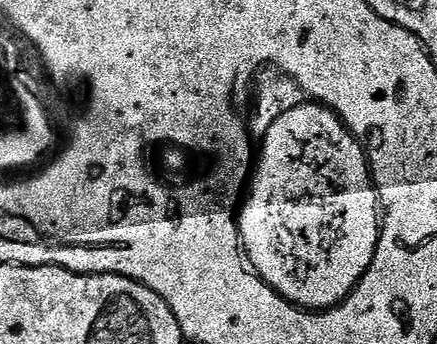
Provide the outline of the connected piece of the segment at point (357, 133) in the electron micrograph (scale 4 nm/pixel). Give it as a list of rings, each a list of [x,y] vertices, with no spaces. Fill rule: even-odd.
[[[324,98],[324,110],[336,120],[336,122],[342,122],[342,128],[344,132],[350,136],[350,140],[358,146],[360,150],[360,156],[362,156],[362,162],[364,162],[364,172],[366,172],[366,180],[368,180],[368,188],[372,192],[372,200],[374,200],[374,228],[376,228],[376,238],[374,238],[374,248],[372,248],[372,254],[366,262],[366,266],[362,266],[362,272],[358,274],[360,278],[356,280],[354,288],[346,294],[346,298],[340,302],[340,300],[334,300],[330,304],[322,304],[322,306],[314,306],[314,304],[306,304],[306,302],[298,302],[290,296],[286,296],[282,290],[278,290],[262,272],[260,268],[254,264],[248,248],[246,248],[246,242],[244,242],[244,234],[240,232],[240,228],[236,226],[234,222],[234,250],[238,250],[238,266],[242,266],[242,274],[250,274],[250,278],[254,278],[254,282],[258,282],[258,286],[266,286],[266,290],[270,290],[270,294],[274,294],[274,298],[278,298],[278,302],[286,302],[286,306],[290,306],[290,310],[294,310],[294,314],[306,314],[306,318],[326,318],[326,314],[334,314],[334,310],[342,310],[342,306],[346,306],[346,302],[350,302],[350,298],[354,298],[354,294],[358,294],[358,290],[362,290],[362,282],[366,282],[366,278],[370,278],[370,270],[374,270],[374,262],[378,262],[378,250],[382,250],[382,238],[386,238],[386,218],[390,218],[390,206],[386,206],[386,198],[382,198],[382,186],[378,186],[378,170],[374,170],[374,150],[370,150],[370,142],[374,142],[374,126],[350,126],[350,122],[346,122],[346,114],[342,114],[342,110],[338,110],[338,106],[330,106],[330,102],[326,102]]]

